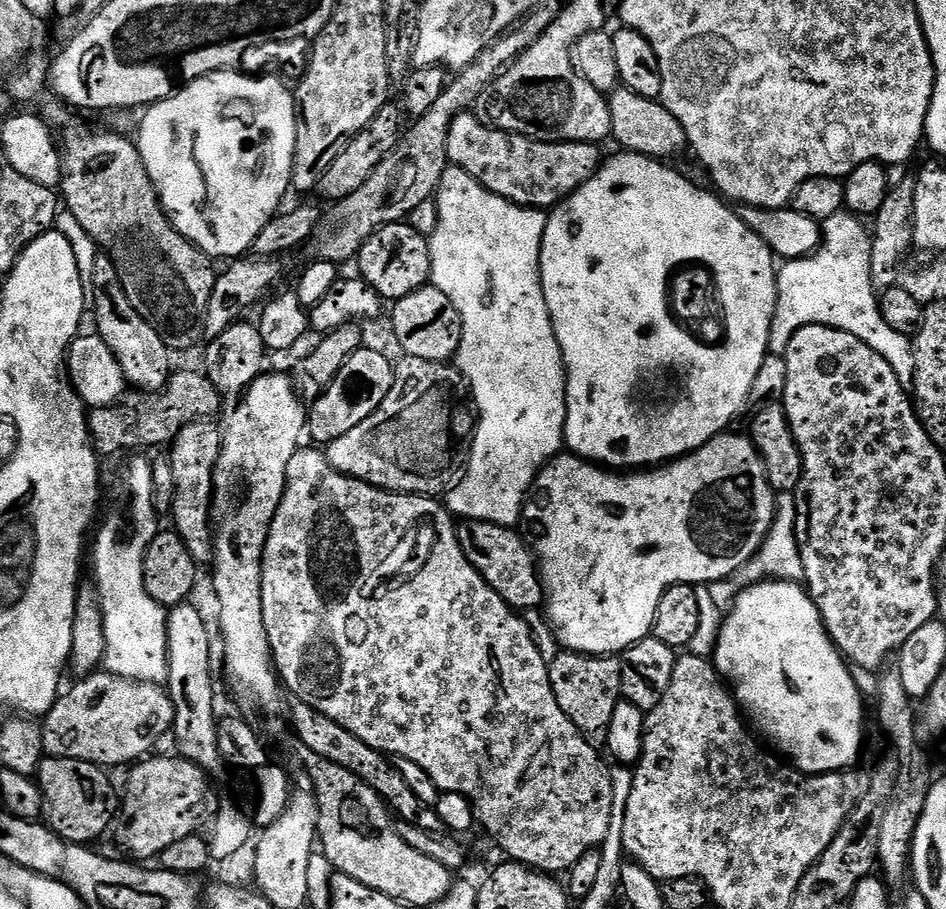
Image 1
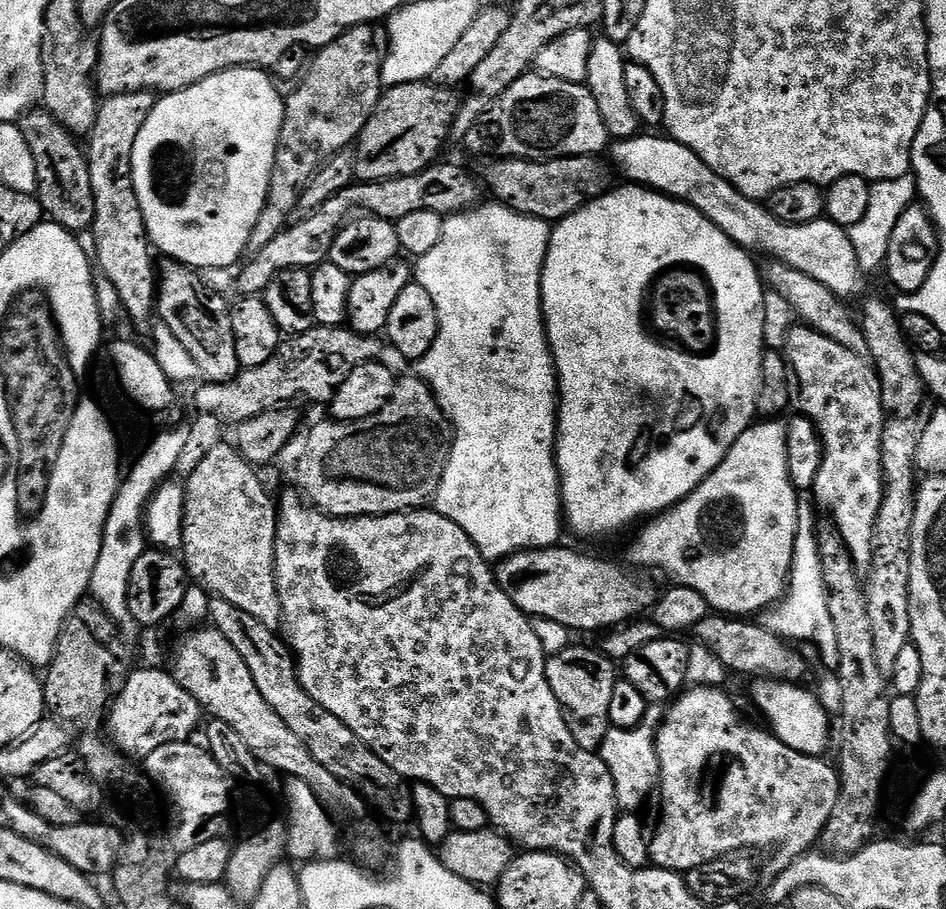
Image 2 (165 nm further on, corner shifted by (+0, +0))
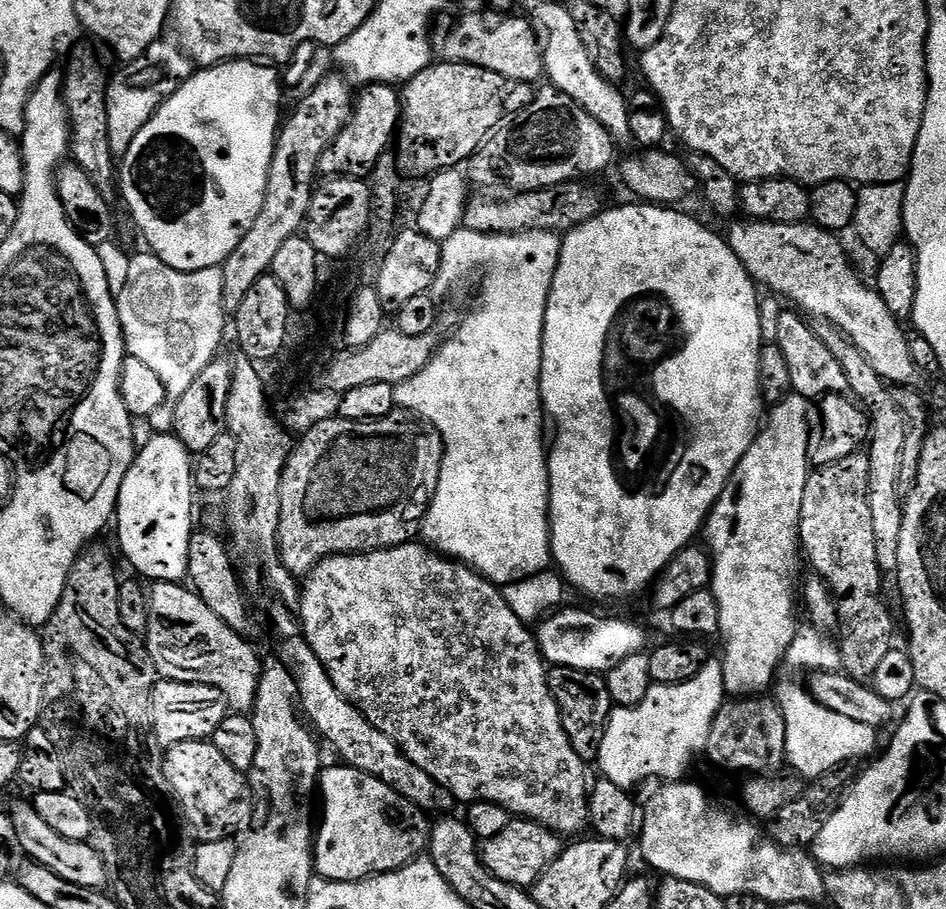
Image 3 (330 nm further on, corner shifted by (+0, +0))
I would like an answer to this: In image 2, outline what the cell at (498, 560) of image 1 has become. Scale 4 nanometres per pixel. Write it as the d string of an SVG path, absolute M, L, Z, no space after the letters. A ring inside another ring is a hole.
M564 547L516 552L495 565L496 580L510 602L514 602L514 606L518 606L525 616L550 619L576 634L603 633L643 617L656 603L658 587L650 577L643 576L648 574L611 564L608 560L599 560L596 556L583 556L572 548Z

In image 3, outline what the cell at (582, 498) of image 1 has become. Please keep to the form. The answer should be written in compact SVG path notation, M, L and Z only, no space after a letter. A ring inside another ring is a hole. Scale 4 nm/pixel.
M795 394L787 396L781 404L775 405L767 413L766 423L761 427L760 432L756 436L756 440L750 446L750 450L746 450L746 454L742 454L742 462L738 462L738 466L734 470L734 474L728 480L728 485L722 490L722 494L718 498L716 505L712 507L712 513L708 519L704 521L702 529L703 539L706 541L706 547L712 554L712 582L710 591L714 594L714 598L718 602L718 610L720 611L720 631L719 635L724 636L724 656L722 655L722 663L724 666L724 691L732 698L751 698L754 696L765 695L773 687L772 679L776 676L776 671L782 668L785 663L787 650L790 649L797 631L796 624L796 604L798 608L798 580L796 584L796 575L800 572L800 564L802 568L802 549L800 546L800 515L802 514L802 490L806 490L806 482L808 481L808 473L810 465L808 462L808 429L810 427L810 400L806 396L797 396Z

